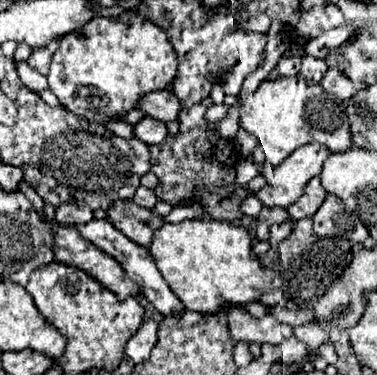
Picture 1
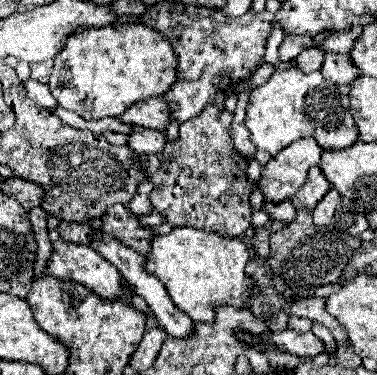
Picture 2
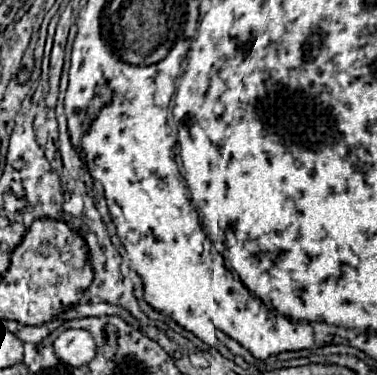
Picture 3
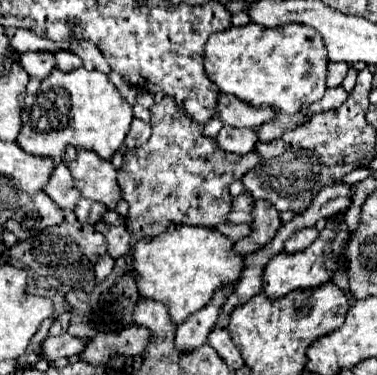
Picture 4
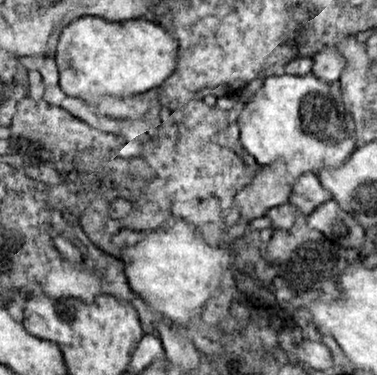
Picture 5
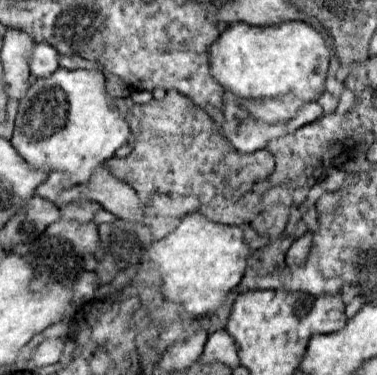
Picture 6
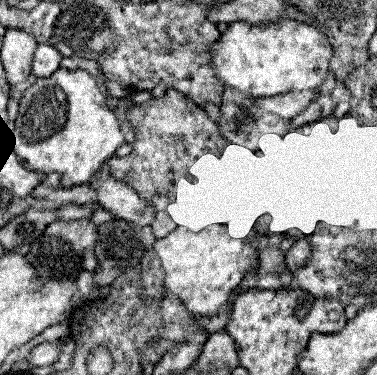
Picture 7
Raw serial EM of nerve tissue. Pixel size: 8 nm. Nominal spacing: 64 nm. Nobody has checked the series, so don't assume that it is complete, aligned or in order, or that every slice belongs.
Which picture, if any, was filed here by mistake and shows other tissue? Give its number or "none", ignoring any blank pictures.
3

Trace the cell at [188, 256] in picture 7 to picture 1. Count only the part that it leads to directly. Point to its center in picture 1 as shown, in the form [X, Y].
[207, 263]

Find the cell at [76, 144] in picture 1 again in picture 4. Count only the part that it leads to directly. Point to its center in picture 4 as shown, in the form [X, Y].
[329, 146]

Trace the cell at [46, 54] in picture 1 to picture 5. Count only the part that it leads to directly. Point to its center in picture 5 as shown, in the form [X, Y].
[49, 73]

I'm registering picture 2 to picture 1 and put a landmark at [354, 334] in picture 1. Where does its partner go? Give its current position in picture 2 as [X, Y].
[352, 324]

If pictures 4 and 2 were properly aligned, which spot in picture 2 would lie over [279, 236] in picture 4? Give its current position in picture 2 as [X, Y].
[97, 236]

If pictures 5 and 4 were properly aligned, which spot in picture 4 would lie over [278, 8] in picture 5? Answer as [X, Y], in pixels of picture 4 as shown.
[105, 14]

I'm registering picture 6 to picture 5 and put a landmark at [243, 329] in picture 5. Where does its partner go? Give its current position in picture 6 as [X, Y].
[126, 323]

